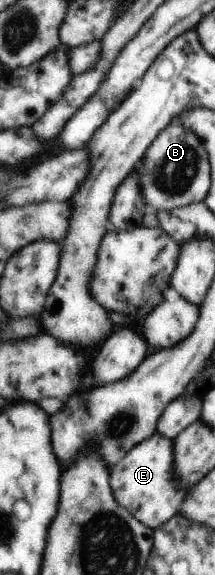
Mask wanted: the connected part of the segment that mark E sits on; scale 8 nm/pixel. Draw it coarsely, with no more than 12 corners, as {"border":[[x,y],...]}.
{"border":[[154,433],[112,469],[114,497],[156,529],[190,488],[174,441]]}

